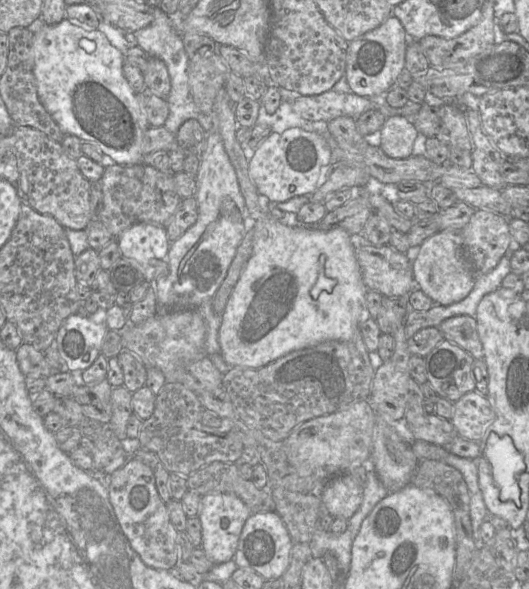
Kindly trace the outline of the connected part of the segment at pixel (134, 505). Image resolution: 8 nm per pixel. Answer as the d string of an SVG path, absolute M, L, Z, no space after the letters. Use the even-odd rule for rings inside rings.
M130 457L107 479L106 484L117 520L134 551L148 567L173 571L179 564L178 531L171 523L167 506L158 494L150 467L139 458Z

